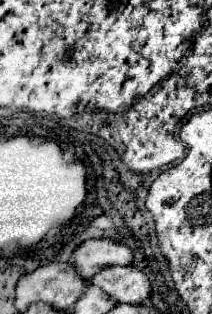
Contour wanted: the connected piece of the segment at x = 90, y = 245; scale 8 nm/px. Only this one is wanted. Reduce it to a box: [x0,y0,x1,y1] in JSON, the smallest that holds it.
[70,240,132,280]

